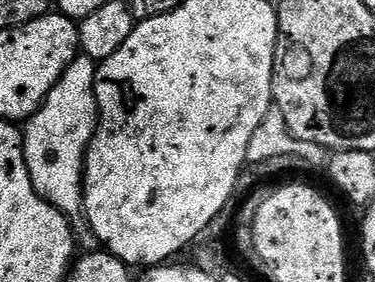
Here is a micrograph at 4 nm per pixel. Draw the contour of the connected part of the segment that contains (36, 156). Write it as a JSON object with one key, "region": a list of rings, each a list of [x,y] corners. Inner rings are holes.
{"region":[[[76,54],[67,72],[53,85],[37,114],[26,120],[23,132],[23,156],[35,192],[53,205],[71,222],[80,240],[92,238],[91,227],[83,214],[83,165],[87,147],[99,126],[99,102],[95,96],[96,60]]]}

